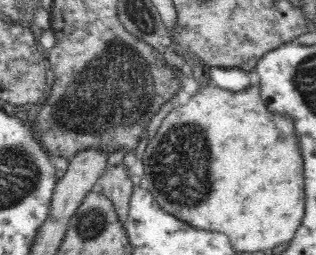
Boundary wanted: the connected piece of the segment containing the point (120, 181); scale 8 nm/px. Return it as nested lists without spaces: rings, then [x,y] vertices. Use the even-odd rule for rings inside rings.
[[[120,161],[107,170],[97,179],[97,187],[113,201],[117,209],[118,217],[124,223],[130,207],[130,196],[135,188],[132,179],[130,179],[130,168]]]

